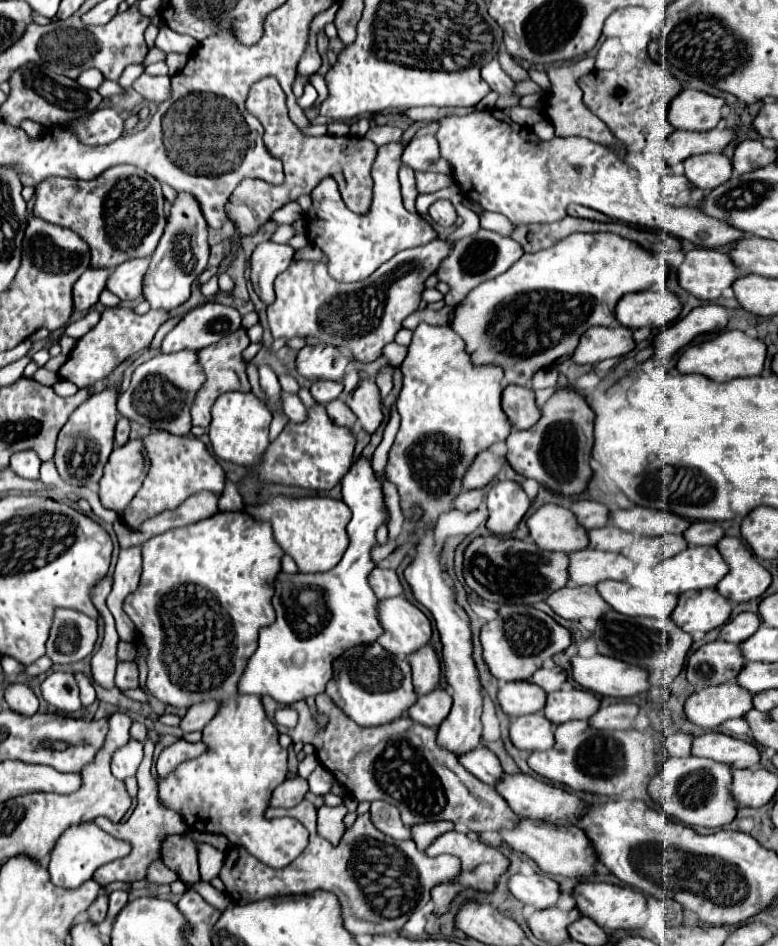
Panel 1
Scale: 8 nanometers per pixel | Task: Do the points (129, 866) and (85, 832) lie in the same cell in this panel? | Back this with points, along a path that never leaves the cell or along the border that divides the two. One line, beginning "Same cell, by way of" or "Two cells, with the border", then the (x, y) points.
Two cells, with the border (92, 879), (92, 875), (99, 868), (110, 864), (112, 861), (127, 857), (132, 850), (129, 841), (106, 833), (94, 823), (94, 820)

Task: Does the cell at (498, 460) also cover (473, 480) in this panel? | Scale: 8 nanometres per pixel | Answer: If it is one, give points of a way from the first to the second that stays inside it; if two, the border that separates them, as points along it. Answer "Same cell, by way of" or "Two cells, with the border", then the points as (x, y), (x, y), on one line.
Same cell, by way of (486, 475)

